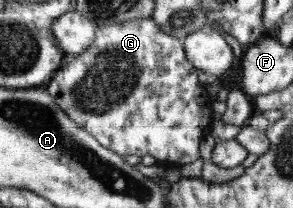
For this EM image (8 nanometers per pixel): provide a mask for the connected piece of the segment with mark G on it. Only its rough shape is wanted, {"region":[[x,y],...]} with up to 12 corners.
{"region":[[155,19],[100,26],[46,88],[120,155],[199,161],[215,100]]}

